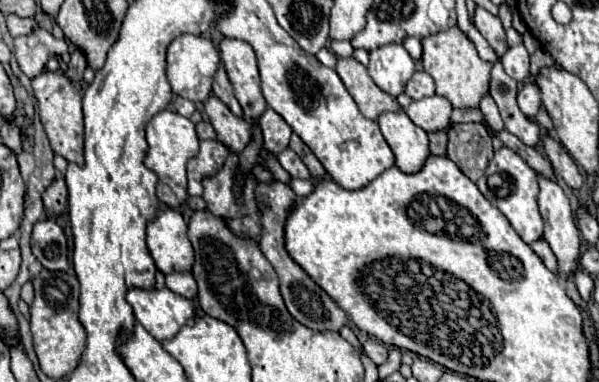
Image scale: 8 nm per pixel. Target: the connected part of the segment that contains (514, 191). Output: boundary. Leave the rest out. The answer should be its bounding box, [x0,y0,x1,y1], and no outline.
[476,146,542,242]

